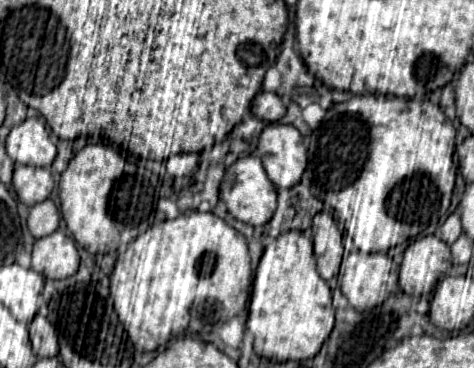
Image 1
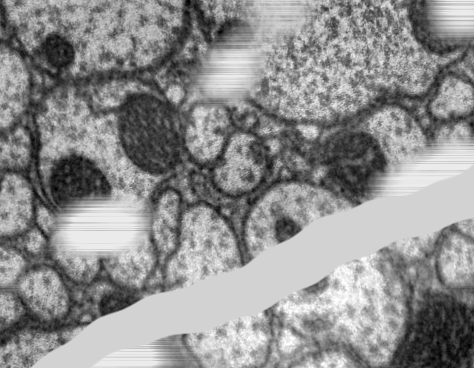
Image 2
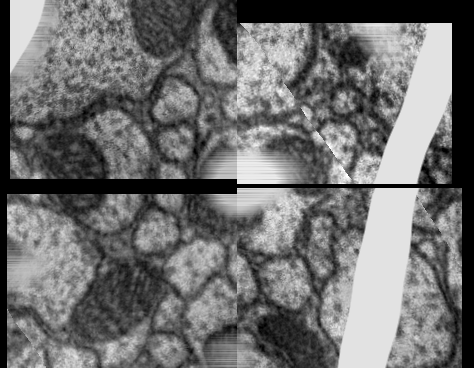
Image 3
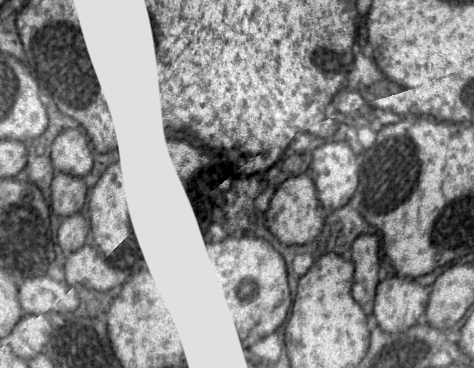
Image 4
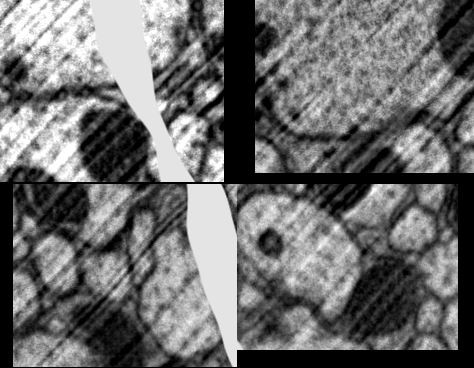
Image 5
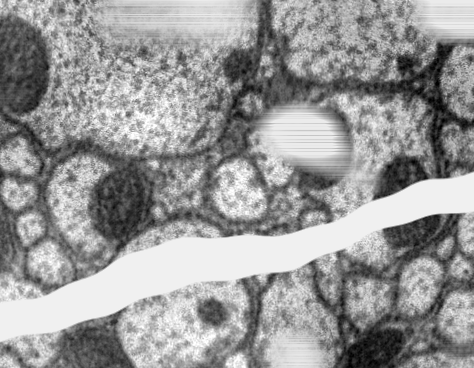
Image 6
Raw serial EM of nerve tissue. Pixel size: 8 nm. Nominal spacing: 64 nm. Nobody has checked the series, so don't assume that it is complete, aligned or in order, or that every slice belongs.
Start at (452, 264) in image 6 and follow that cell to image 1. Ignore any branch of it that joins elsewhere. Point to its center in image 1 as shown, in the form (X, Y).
(462, 252)

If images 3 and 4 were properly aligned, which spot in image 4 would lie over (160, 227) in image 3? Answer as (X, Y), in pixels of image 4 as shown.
(82, 267)

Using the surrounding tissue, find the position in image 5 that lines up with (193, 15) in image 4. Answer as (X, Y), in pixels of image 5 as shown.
(402, 2)

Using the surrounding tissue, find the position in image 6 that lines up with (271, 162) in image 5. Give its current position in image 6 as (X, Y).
(222, 182)

